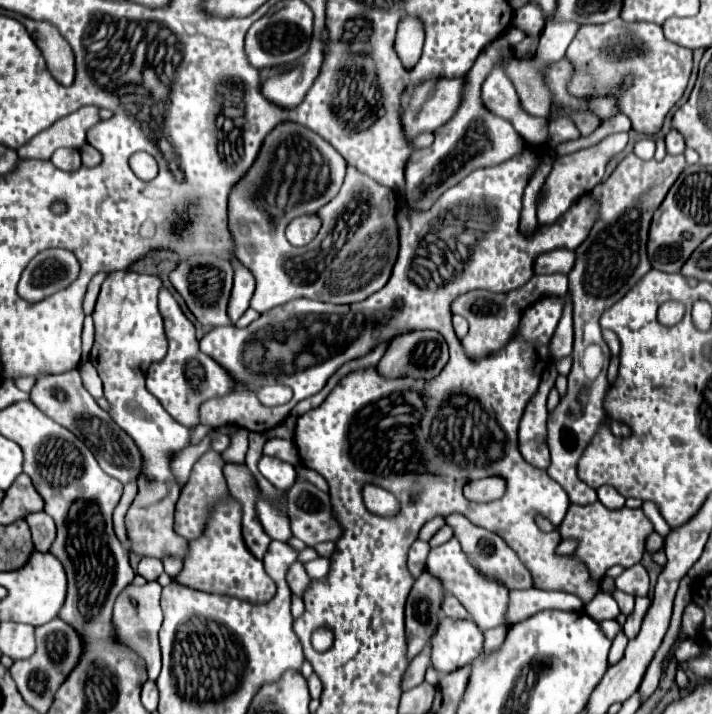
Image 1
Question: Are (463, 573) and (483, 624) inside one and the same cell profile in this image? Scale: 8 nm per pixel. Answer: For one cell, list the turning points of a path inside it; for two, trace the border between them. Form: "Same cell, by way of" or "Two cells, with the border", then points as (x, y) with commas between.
Same cell, by way of (478, 595)

